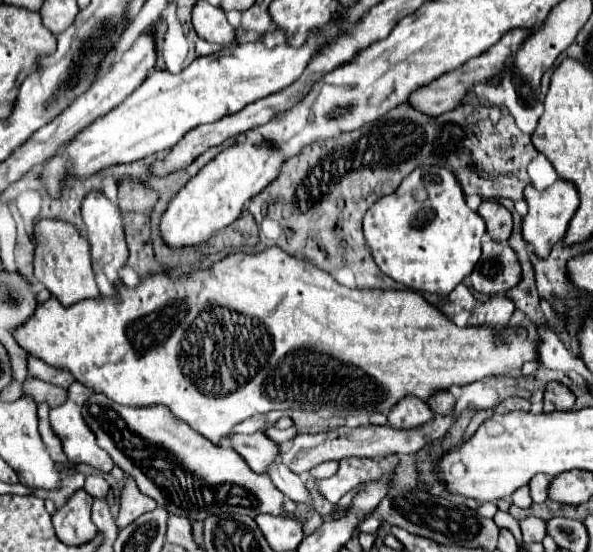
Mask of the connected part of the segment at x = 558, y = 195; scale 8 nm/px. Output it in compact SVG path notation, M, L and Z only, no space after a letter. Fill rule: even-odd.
M557 180L553 186L549 186L547 190L539 192L535 190L531 184L525 188L525 200L527 200L527 206L529 206L529 212L525 214L523 218L523 224L521 224L521 234L523 234L523 240L527 244L531 244L535 248L535 254L539 258L547 258L551 248L563 240L565 232L567 232L567 226L569 226L569 220L573 218L573 212L577 210L577 192L573 190L573 184L567 184L565 180Z

